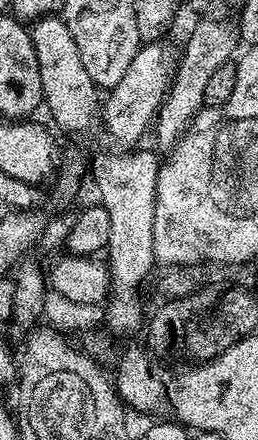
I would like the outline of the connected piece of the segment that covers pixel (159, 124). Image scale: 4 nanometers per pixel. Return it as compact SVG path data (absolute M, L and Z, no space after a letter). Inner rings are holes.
M199 22L195 31L187 38L187 47L182 47L179 55L179 64L175 68L175 77L167 94L163 97L163 103L159 105L159 112L153 123L154 145L160 151L170 152L189 128L196 114L203 109L205 100L205 87L213 77L216 68L221 68L223 62L232 61L236 53L237 30L234 25L227 22Z

